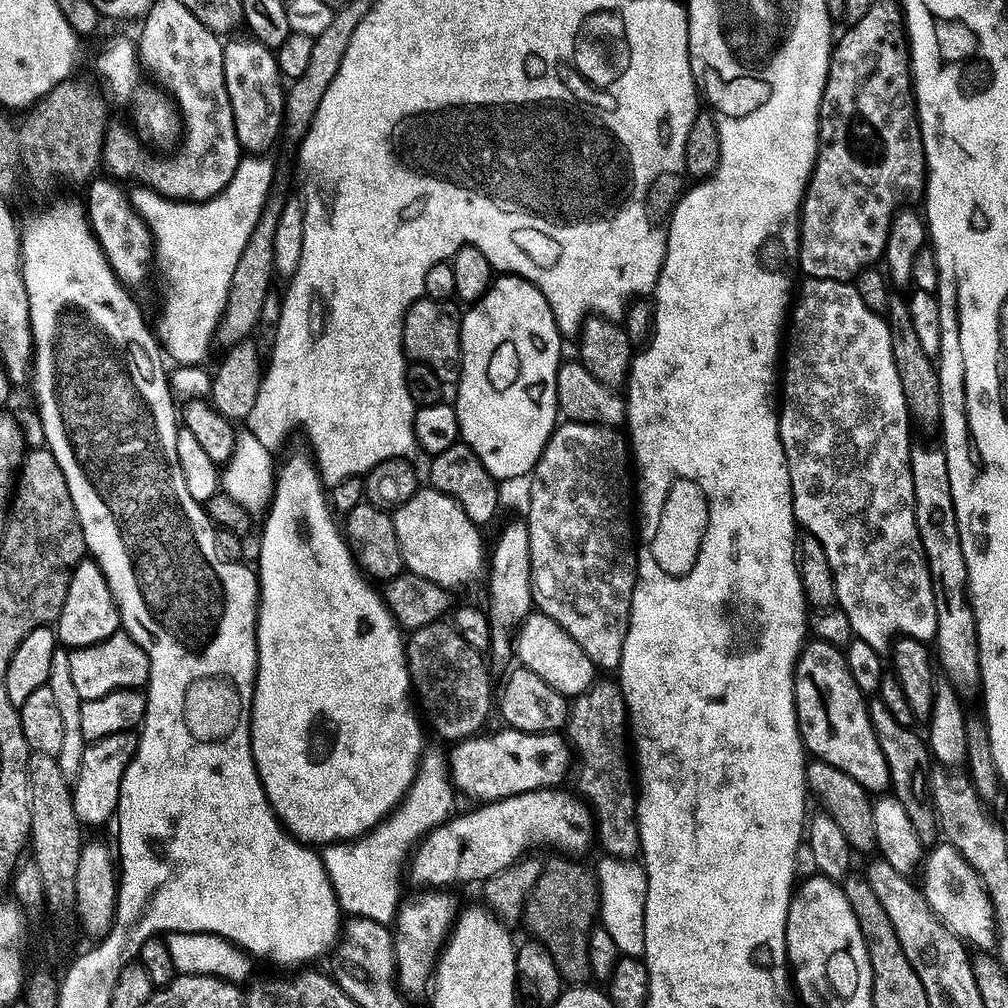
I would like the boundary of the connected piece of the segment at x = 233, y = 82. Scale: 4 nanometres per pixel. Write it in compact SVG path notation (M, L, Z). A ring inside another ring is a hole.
M232 38L224 47L226 86L234 106L235 129L245 153L265 155L272 143L281 139L285 126L286 88L276 55L253 38Z

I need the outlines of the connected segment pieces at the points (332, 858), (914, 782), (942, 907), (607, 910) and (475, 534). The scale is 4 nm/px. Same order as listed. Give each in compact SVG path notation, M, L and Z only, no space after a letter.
M388 819L358 840L329 845L322 854L340 909L349 917L391 925L399 915L402 890L392 890L392 824Z
M881 698L869 703L870 718L874 726L874 734L878 734L878 744L882 746L882 754L886 754L886 762L890 766L892 779L891 791L897 800L906 806L906 814L910 814L910 822L914 822L914 830L918 838L926 846L932 846L941 839L940 821L936 818L936 805L930 795L930 777L934 771L934 759L929 751L925 737L911 732Z
M947 842L939 843L936 847L933 847L929 854L925 857L922 873L924 872L924 882L920 884L924 898L931 910L944 925L954 935L959 937L971 947L975 946L980 952L990 952L995 949L995 916L993 914L993 903L990 902L989 894L984 888L984 883L981 880L981 876L970 866L964 858L962 858L961 852L953 847L952 844Z
M604 858L595 869L600 886L599 919L602 926L614 938L621 957L643 957L646 950L646 894L648 874L643 863L632 860Z
M420 490L395 509L398 542L402 542L404 567L413 576L421 576L449 590L464 588L486 572L486 550L480 537L481 525L466 518L466 510L435 490Z

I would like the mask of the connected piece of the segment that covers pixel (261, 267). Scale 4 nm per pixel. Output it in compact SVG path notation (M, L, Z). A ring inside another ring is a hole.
M279 194L273 195L264 207L262 217L243 251L242 258L232 282L227 310L216 333L217 345L229 350L238 343L251 339L261 325L261 314L264 302L272 294L272 280L276 278L275 240L278 224L282 218L287 199Z

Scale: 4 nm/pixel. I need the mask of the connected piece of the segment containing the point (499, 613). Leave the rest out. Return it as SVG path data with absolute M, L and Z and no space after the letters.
M523 519L508 524L500 532L496 540L496 550L490 554L490 576L488 588L488 612L497 628L492 633L491 659L504 664L514 656L513 633L520 625L533 615L534 605L532 603L532 539L527 523Z

